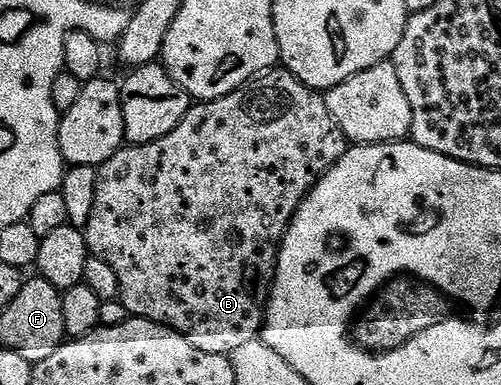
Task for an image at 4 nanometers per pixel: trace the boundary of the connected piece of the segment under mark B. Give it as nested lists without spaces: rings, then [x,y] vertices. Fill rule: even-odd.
[[[283,67],[261,73],[242,87],[230,91],[230,95],[193,104],[182,123],[178,123],[178,127],[174,127],[170,135],[162,135],[162,139],[154,139],[154,143],[145,145],[125,144],[106,164],[99,166],[94,209],[90,211],[88,225],[82,231],[88,244],[88,252],[91,256],[102,259],[102,263],[107,263],[114,275],[118,275],[118,299],[126,307],[128,314],[181,333],[183,337],[190,339],[190,343],[194,343],[194,347],[198,347],[198,351],[206,351],[210,355],[230,355],[238,351],[238,347],[243,347],[245,343],[255,341],[261,336],[265,305],[272,288],[272,278],[276,276],[276,257],[280,253],[284,232],[287,231],[298,207],[308,196],[308,190],[315,185],[316,178],[334,167],[334,163],[338,163],[338,159],[349,147],[348,138],[334,123],[319,92],[301,83],[293,73]]]

